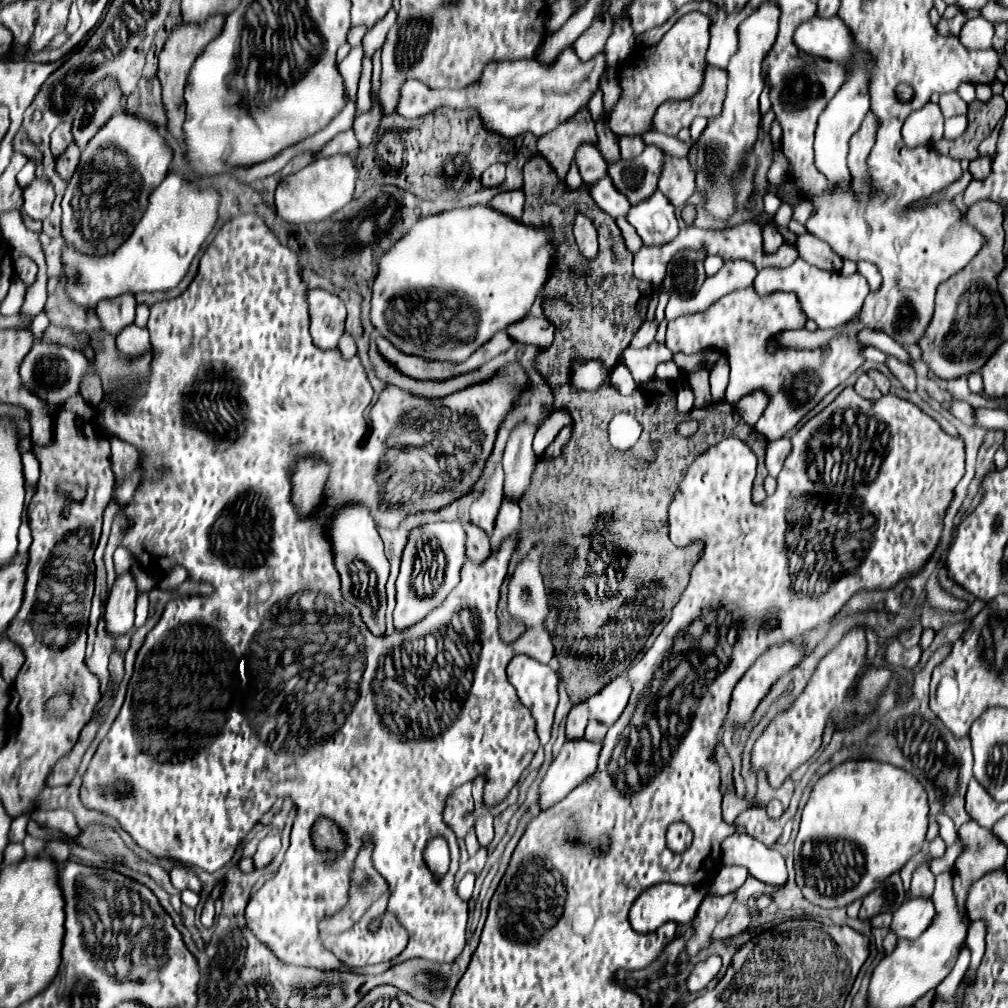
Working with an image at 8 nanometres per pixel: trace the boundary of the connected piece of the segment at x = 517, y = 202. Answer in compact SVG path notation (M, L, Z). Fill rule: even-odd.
M506 191L506 193L498 193L490 203L492 209L512 217L514 221L518 221L522 217L522 207L524 207L524 193L522 191Z

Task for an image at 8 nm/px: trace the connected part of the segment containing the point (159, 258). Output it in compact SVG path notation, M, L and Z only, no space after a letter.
M168 175L156 191L152 191L150 195L150 203L148 209L144 213L144 217L140 219L140 223L136 225L136 229L132 231L132 235L112 253L102 255L102 257L90 257L84 255L76 249L72 249L72 245L64 245L62 247L62 275L66 277L66 295L72 303L76 303L82 309L92 309L96 311L96 305L104 299L116 299L124 293L132 293L134 297L138 293L162 293L162 291L170 291L172 287L176 287L182 277L186 275L194 255L200 251L200 245L204 243L204 239L210 235L210 231L214 229L216 223L216 211L218 211L218 199L220 195L214 189L206 189L206 191L198 191L196 183L186 181L180 175Z

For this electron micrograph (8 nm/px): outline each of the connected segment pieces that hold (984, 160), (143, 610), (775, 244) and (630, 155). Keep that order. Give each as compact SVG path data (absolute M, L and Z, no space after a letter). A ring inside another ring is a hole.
M978 157L970 163L970 173L974 179L984 179L990 173L990 157Z
M138 593L136 597L136 627L144 625L148 617L148 593Z
M769 223L763 228L763 247L767 254L771 254L777 251L777 249L783 243L783 237L778 233L775 224Z
M640 136L619 137L618 139L621 157L624 159L633 159L639 156L645 148Z

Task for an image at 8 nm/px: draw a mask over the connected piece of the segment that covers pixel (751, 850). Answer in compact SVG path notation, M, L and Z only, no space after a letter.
M734 833L734 837L728 837L721 847L724 865L742 865L754 879L766 885L782 887L786 883L788 873L784 857L776 849L766 847L744 833Z

